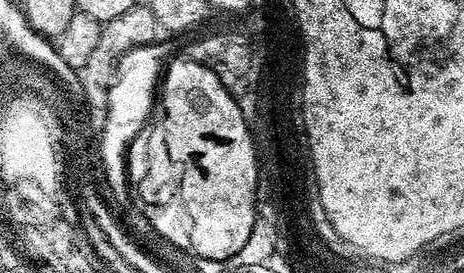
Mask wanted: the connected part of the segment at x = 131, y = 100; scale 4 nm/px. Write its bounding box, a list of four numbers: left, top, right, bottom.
[103,42,171,204]

